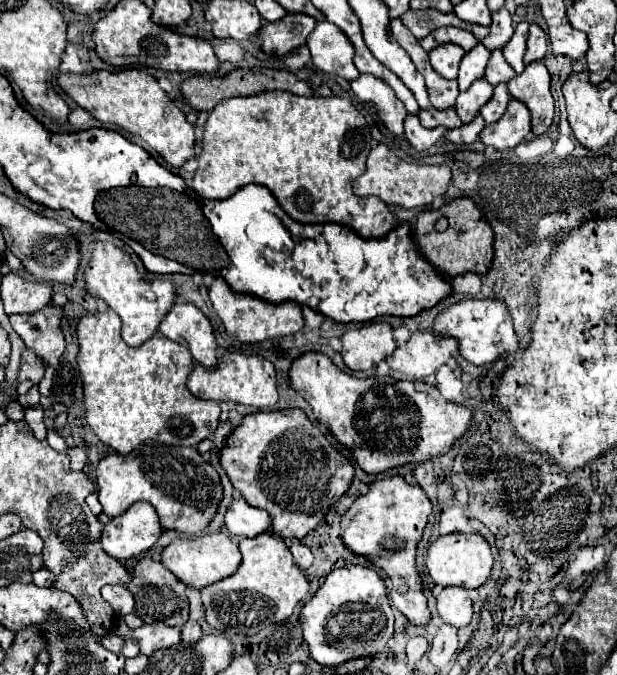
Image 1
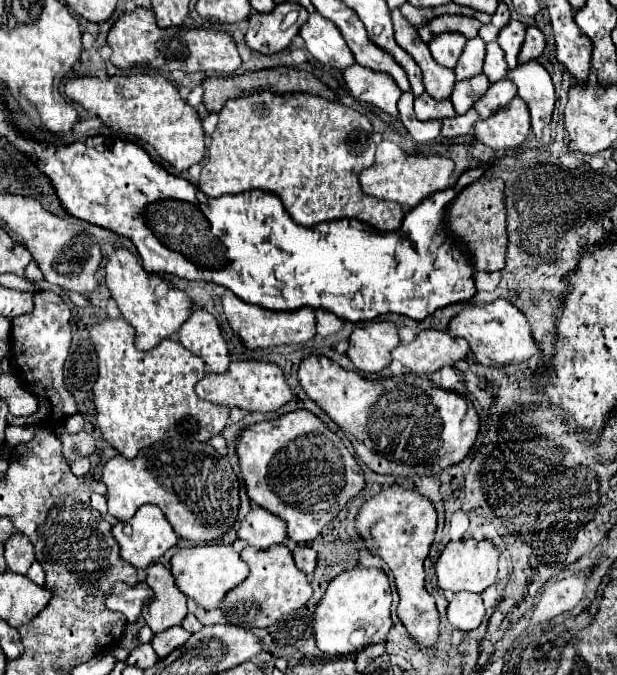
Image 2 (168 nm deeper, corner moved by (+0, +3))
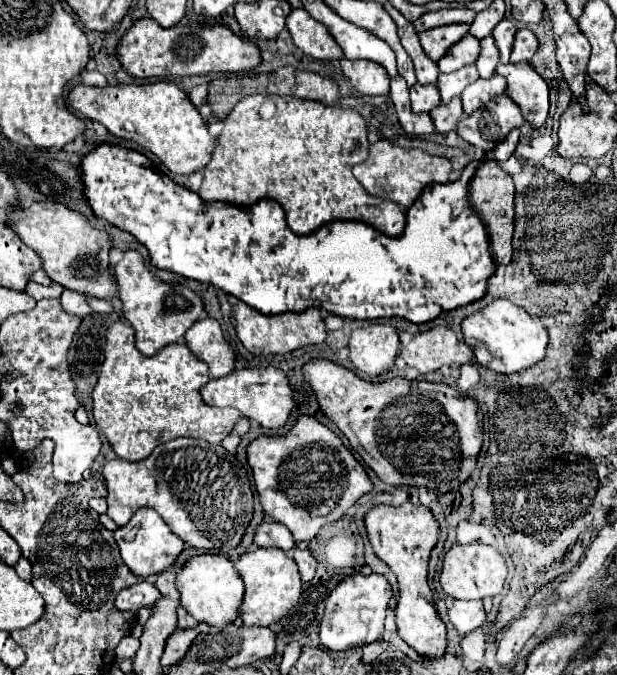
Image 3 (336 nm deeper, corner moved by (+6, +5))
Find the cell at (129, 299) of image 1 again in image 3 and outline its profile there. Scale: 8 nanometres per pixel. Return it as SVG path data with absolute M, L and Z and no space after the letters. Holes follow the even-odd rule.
M126 251L114 265L114 275L120 301L124 303L124 317L136 329L136 345L142 355L156 355L162 347L182 341L184 333L204 315L204 303L192 289L160 281L148 271L144 257L138 251Z

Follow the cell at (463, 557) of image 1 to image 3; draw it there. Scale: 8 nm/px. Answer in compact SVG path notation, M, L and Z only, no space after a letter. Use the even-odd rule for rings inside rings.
M454 545L444 557L444 567L440 575L440 585L446 595L454 599L484 599L502 593L508 567L498 549L488 545Z

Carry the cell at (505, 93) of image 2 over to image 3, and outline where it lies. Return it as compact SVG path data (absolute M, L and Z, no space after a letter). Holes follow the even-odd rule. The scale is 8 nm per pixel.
M492 75L490 79L478 79L474 81L466 91L462 91L462 103L464 103L464 113L474 113L478 107L482 107L486 101L492 97L504 93L506 89L506 79L500 75Z

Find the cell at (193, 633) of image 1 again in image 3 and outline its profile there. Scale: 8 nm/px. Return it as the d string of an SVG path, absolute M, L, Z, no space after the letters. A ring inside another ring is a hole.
M182 607L176 609L178 613L178 629L196 629L198 621L194 621L194 617L190 617Z

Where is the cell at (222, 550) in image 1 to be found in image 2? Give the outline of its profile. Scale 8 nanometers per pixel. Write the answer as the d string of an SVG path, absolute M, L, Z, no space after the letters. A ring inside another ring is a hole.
M222 543L182 547L172 555L170 565L178 589L204 609L218 609L220 599L224 599L226 591L236 587L236 583L244 581L244 577L248 575L248 565L240 559L240 555L232 549L232 545Z

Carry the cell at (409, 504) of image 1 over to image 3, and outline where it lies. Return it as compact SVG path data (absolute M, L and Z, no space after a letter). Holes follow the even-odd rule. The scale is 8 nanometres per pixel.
M410 501L402 507L380 505L366 515L366 531L374 553L394 571L398 579L400 599L396 607L396 623L400 637L422 657L442 657L446 651L446 625L436 613L432 591L428 587L428 561L440 533L432 511L424 505L412 505Z

